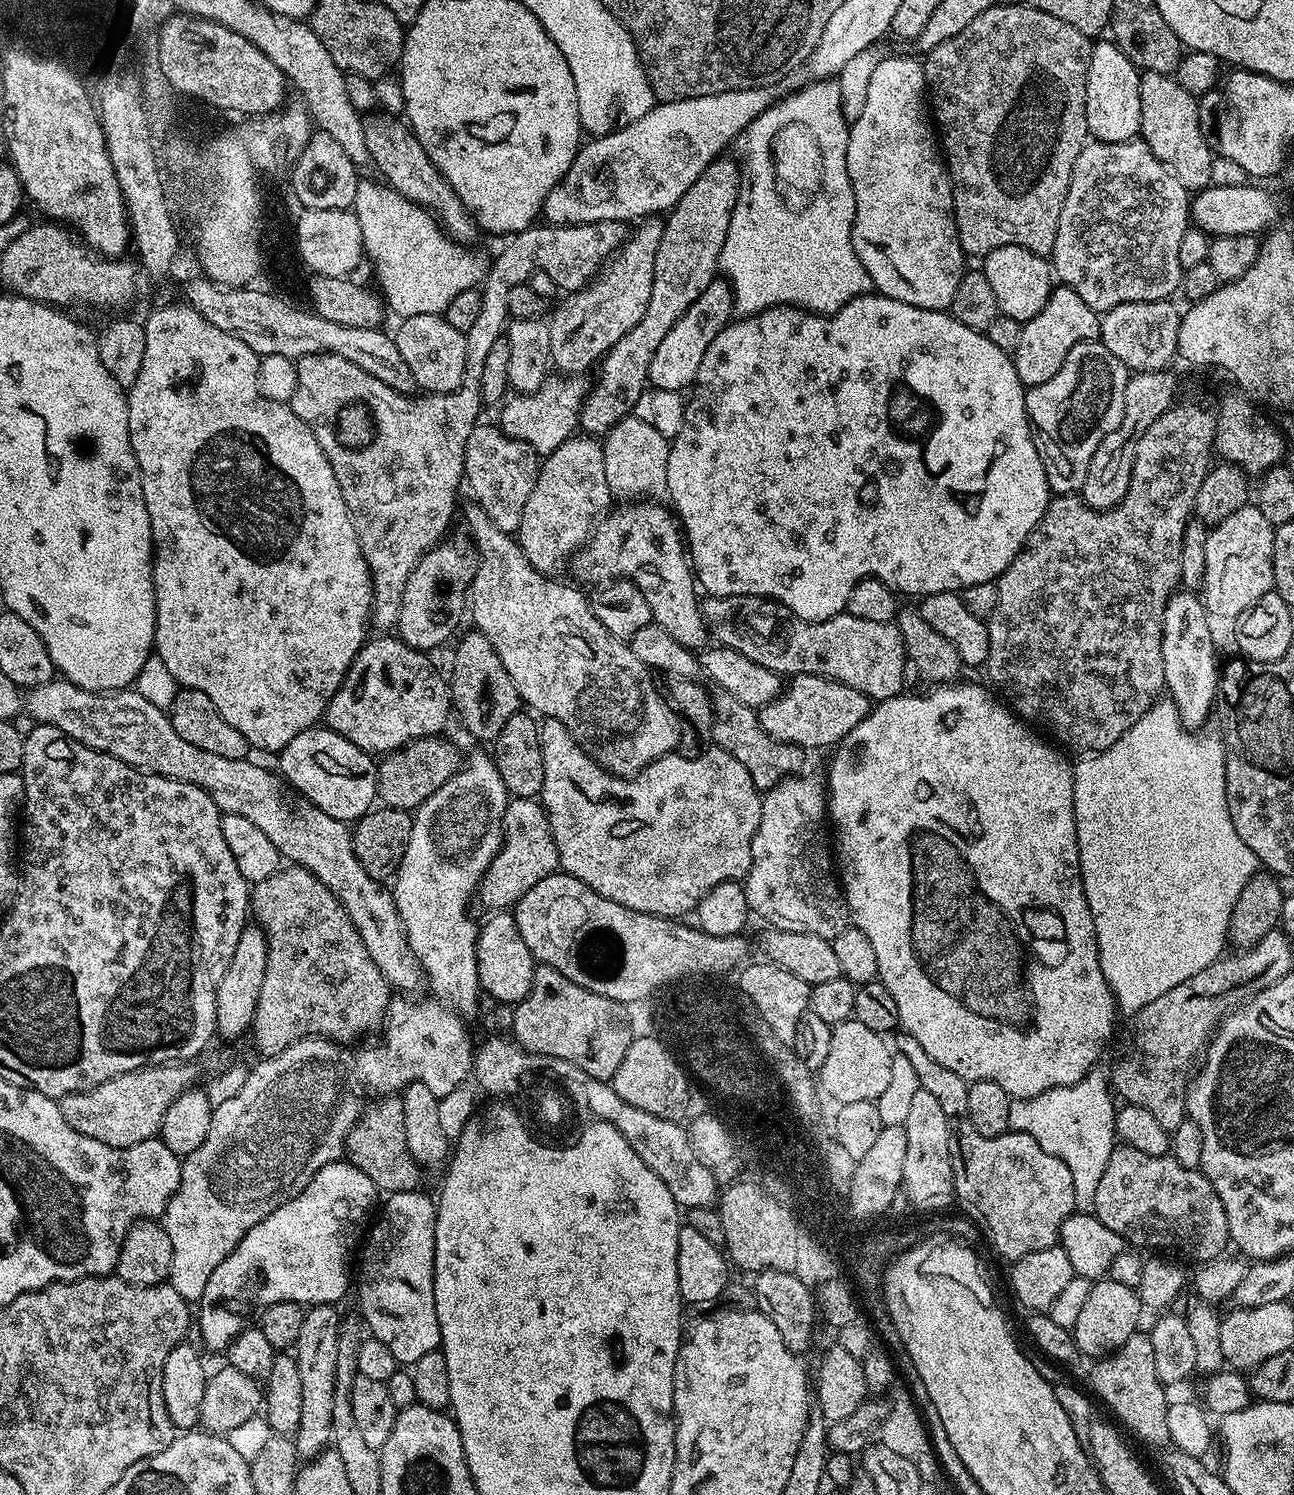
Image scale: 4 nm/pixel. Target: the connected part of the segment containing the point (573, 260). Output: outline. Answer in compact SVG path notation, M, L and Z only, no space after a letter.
M603 220L597 224L569 224L567 226L533 226L515 233L507 241L508 245L497 254L496 260L491 261L488 275L482 281L482 310L478 310L478 318L474 321L474 326L464 333L466 342L466 366L464 376L460 380L459 391L467 394L469 392L473 398L480 395L480 383L482 382L482 370L486 366L488 357L497 351L496 343L501 343L506 332L506 325L509 323L508 314L508 292L514 290L514 286L528 282L535 271L545 272L554 280L557 287L565 293L571 294L580 291L599 273L602 265L619 249L626 239L626 228L619 220Z

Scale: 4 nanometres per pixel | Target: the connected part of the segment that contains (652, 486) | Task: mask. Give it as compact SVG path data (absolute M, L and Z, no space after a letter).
M625 418L603 437L606 482L616 498L660 498L665 495L664 464L668 460L669 440L654 431L647 419Z

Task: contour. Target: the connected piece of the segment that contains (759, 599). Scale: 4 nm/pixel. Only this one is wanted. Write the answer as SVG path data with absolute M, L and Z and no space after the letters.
M708 596L701 599L700 612L708 625L711 639L717 645L734 650L738 654L746 654L750 662L758 662L758 666L766 666L779 672L781 677L791 678L802 674L827 676L858 690L872 702L901 695L906 653L902 634L895 623L866 622L866 618L854 618L847 614L809 622L792 615L785 604L762 596Z

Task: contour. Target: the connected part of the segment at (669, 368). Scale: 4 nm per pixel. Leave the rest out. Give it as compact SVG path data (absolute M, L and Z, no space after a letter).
M723 278L712 280L710 286L706 286L706 290L702 290L702 294L698 294L698 298L694 298L690 310L686 310L686 314L682 314L682 318L678 318L678 322L672 327L670 334L666 334L666 338L662 338L662 343L658 346L654 358L650 358L649 385L661 392L683 393L685 390L691 389L696 382L698 366L702 366L702 358L705 356L710 342L714 342L714 338L718 338L718 334L729 324L733 316L731 284Z

